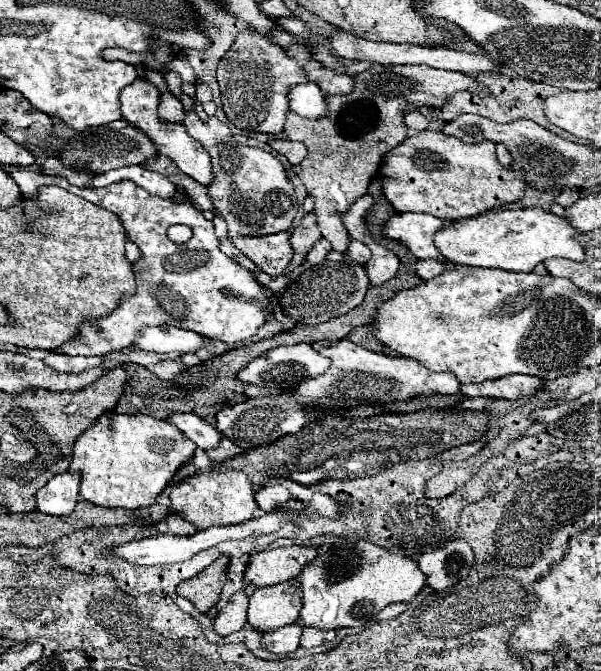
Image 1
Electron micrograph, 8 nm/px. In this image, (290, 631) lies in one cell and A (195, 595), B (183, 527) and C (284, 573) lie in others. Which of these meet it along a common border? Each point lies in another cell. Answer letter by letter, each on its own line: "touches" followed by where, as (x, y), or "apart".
A: apart
B: apart
C: apart

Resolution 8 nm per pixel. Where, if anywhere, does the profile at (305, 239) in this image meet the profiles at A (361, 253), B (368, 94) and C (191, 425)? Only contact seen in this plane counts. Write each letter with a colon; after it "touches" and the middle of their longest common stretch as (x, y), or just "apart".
A: apart
B: touches (317, 223)
C: apart

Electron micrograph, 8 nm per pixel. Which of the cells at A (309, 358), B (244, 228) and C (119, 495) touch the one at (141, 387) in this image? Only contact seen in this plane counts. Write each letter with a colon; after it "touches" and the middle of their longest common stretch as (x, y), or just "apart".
A: touches (237, 377)
B: apart
C: touches (139, 413)

